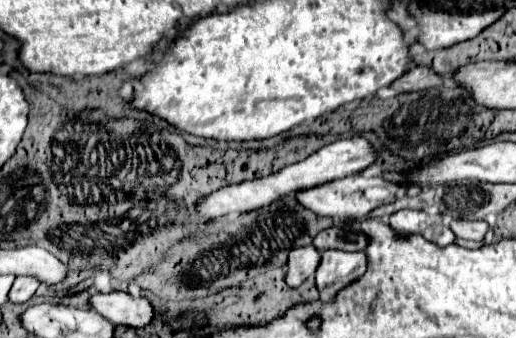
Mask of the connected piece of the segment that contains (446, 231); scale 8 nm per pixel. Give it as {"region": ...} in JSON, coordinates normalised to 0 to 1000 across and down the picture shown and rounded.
{"region":[[[777,618],[758,636],[762,678],[785,683],[785,689],[816,689],[824,707],[859,725],[870,725],[882,713],[878,683],[859,666],[855,636],[831,636],[828,624],[800,624],[800,618]]]}

